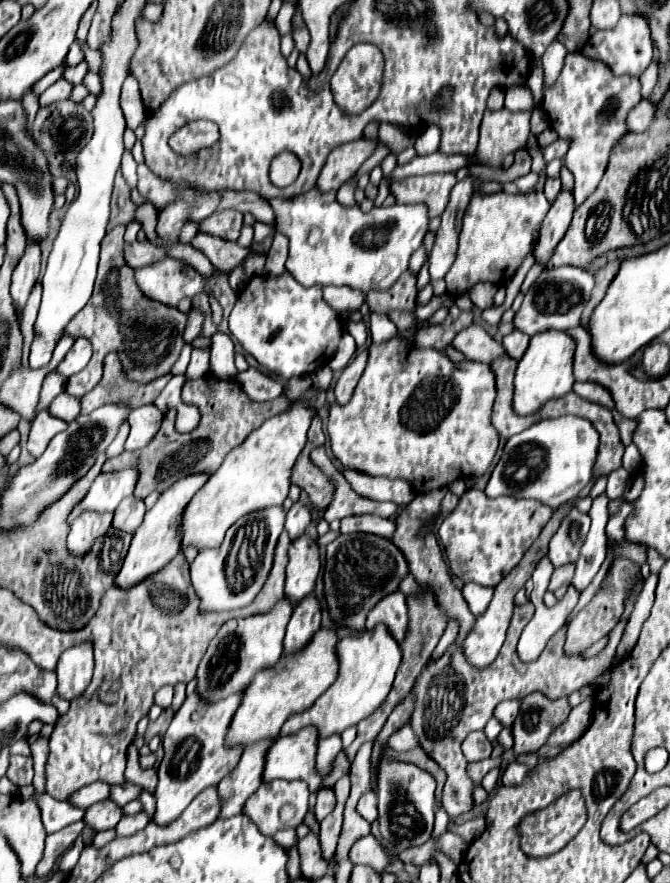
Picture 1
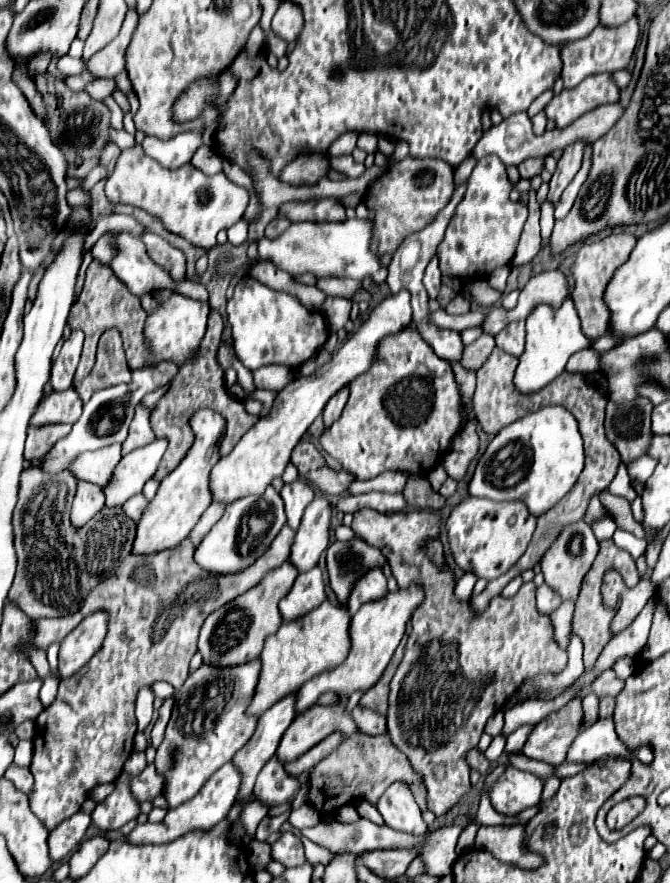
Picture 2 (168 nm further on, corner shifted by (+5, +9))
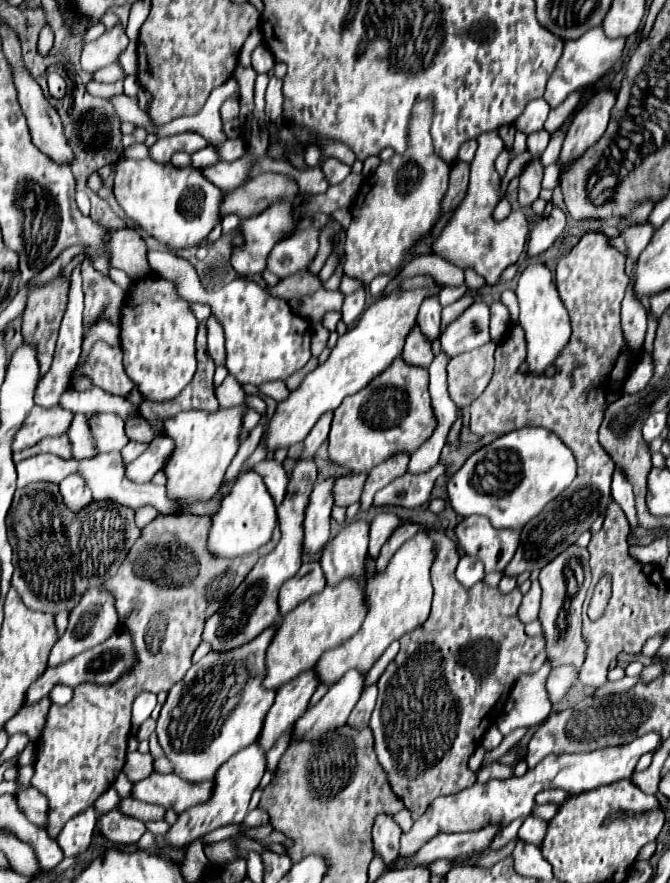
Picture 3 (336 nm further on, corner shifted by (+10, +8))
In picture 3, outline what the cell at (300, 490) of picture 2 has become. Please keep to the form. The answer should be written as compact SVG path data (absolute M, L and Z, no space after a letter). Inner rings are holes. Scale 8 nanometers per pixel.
M271 458L271 460L259 462L253 470L263 476L265 486L267 486L269 494L273 496L275 504L281 504L281 500L285 496L285 490L287 490L287 484L289 484L289 478L287 478L283 466Z

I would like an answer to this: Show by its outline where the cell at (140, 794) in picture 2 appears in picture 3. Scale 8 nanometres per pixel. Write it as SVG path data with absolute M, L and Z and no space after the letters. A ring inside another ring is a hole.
M153 772L149 778L137 782L133 788L133 798L173 808L179 814L189 810L189 806L207 802L211 794L213 794L213 780L185 782L177 774L159 774L159 772Z

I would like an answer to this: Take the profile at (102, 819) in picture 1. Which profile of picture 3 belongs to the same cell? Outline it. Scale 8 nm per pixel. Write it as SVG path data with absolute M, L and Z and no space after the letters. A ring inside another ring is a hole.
M117 808L99 818L99 828L103 836L117 846L135 846L147 832L147 826L143 822L131 816L123 816Z

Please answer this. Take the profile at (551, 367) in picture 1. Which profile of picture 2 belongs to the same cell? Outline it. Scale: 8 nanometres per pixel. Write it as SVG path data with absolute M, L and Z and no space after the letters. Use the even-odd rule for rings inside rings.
M570 299L564 301L564 305L558 309L558 313L552 311L548 305L538 305L526 319L526 347L524 347L524 353L520 355L520 363L514 373L516 389L524 395L544 389L550 381L554 381L558 375L564 373L566 363L572 353L588 347L603 353L622 342L622 339L617 340L612 336L612 334L606 334L594 341L591 341L590 337L586 337L580 329L580 319L574 309L574 303Z

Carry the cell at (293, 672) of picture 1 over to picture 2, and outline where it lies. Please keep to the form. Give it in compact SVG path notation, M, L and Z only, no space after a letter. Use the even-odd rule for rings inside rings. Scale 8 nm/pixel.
M324 601L320 607L316 607L314 611L296 621L284 621L278 633L270 635L264 641L264 649L260 655L262 663L260 679L246 713L260 717L282 697L300 689L306 681L310 681L310 677L326 673L326 669L338 667L346 659L346 653L350 651L348 625L350 625L348 609L334 607L330 601Z

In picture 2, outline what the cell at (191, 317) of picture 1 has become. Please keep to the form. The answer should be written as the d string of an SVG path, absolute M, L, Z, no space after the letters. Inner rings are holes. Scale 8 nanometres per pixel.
M174 293L154 313L150 313L144 331L150 341L150 347L154 349L152 365L160 361L176 361L178 365L182 365L184 359L190 357L198 349L198 343L206 331L208 313L210 313L210 307L206 301L196 301L180 293Z

